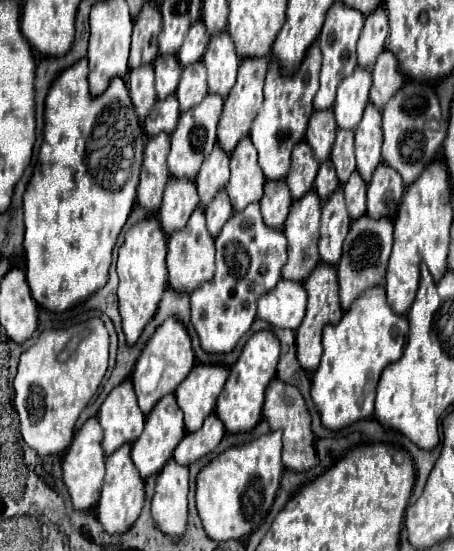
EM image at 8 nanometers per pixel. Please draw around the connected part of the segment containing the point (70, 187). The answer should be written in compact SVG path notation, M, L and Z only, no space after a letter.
M86 58L66 68L54 80L46 96L44 120L44 142L40 146L34 174L24 192L26 278L32 298L42 308L50 312L64 312L70 306L90 298L108 282L116 238L136 204L136 188L144 152L144 130L122 78L114 78L108 90L98 98L88 94Z

